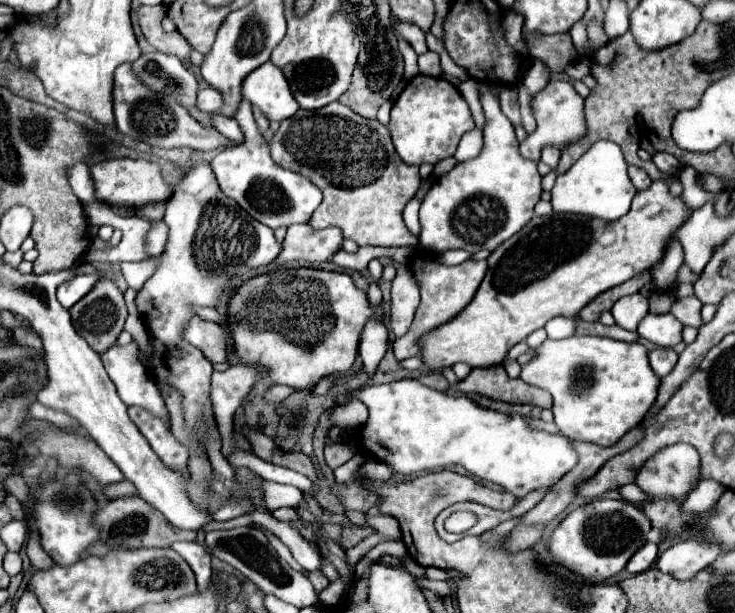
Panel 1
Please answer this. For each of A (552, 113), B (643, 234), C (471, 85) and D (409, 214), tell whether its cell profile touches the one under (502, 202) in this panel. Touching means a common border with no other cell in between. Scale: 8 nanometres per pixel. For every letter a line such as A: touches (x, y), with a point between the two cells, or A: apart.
A: touches (524, 156)
B: touches (515, 233)
C: touches (482, 105)
D: touches (419, 209)

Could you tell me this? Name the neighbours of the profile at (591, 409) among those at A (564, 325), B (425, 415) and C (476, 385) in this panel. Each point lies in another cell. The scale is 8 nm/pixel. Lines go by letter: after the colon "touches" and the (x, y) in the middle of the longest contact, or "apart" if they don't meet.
A: touches (560, 339)
B: touches (564, 435)
C: touches (539, 387)

